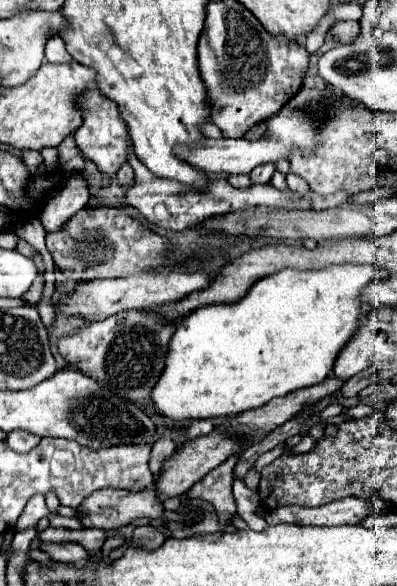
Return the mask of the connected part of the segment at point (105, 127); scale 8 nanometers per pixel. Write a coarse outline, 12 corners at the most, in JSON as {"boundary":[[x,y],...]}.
{"boundary":[[84,98],[74,132],[82,154],[112,178],[128,162],[128,126],[116,102]]}

